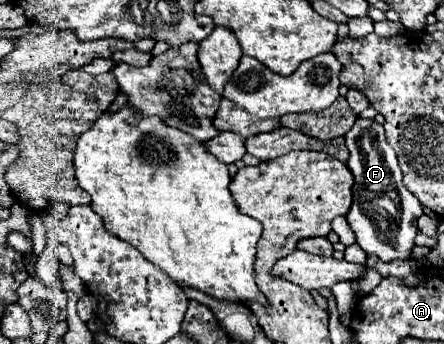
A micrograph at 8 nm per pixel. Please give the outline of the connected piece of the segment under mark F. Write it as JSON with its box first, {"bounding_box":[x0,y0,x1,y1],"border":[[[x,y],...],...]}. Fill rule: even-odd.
{"bounding_box":[344,118,422,262],"border":[[[358,118],[344,140],[350,150],[348,168],[354,174],[354,202],[346,218],[356,234],[356,242],[366,254],[376,254],[384,262],[396,258],[408,260],[414,236],[418,234],[416,220],[422,214],[422,204],[402,184],[400,166],[394,150],[386,142],[384,126],[372,118]]]}

